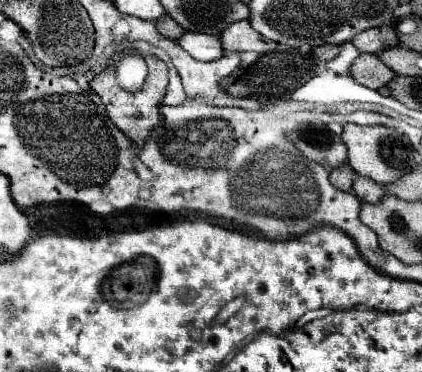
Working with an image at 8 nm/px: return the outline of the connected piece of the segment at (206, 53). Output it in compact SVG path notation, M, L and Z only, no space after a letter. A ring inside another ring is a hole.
M187 33L177 41L191 57L199 61L215 61L223 57L223 47L219 43L219 37L215 35L203 35L203 33Z

